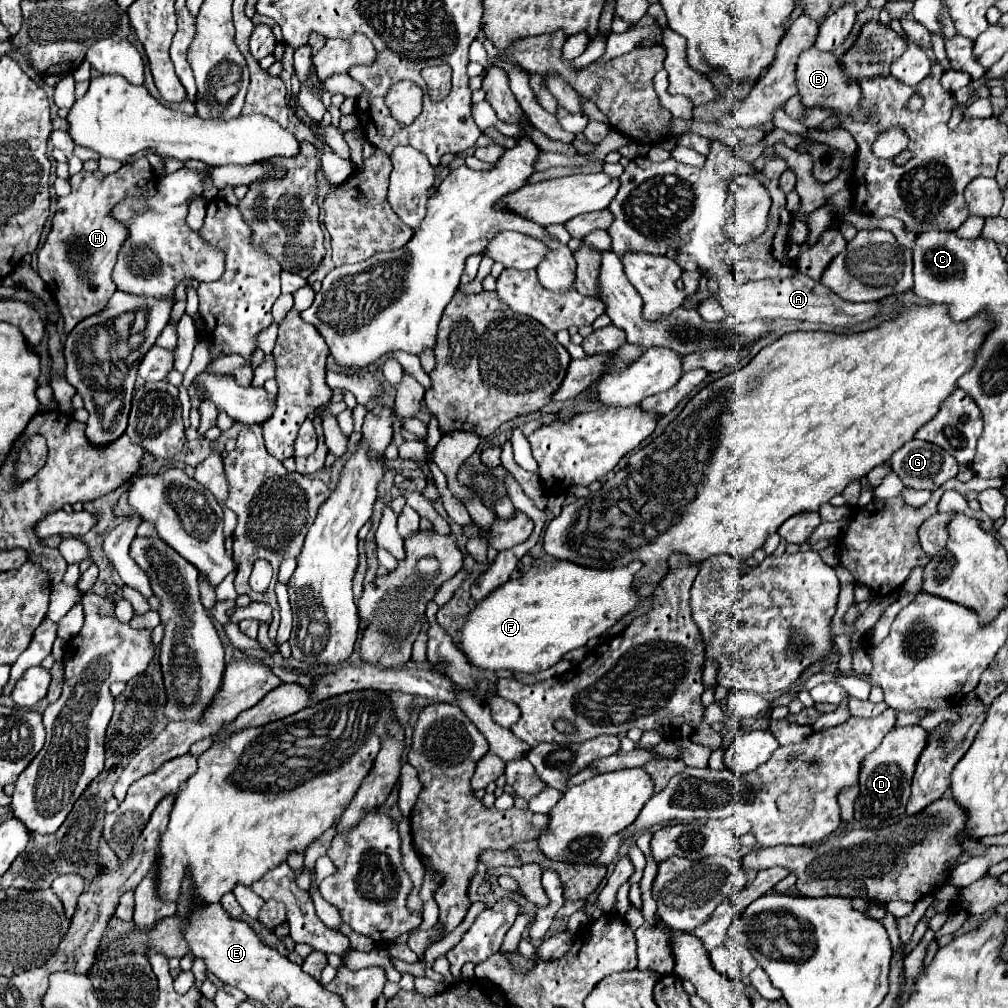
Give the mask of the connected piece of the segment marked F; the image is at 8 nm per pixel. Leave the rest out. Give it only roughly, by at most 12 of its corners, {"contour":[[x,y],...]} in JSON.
{"contour":[[554,560],[490,592],[460,650],[536,674],[632,612],[642,564]]}

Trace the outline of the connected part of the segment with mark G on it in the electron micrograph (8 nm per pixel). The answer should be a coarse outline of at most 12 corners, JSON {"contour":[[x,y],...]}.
{"contour":[[910,440],[890,466],[914,490],[936,490],[958,474],[940,446]]}

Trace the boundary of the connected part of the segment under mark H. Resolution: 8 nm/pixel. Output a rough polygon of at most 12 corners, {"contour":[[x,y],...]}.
{"contour":[[146,156],[78,172],[38,252],[66,334],[116,292],[128,196],[154,194]]}

